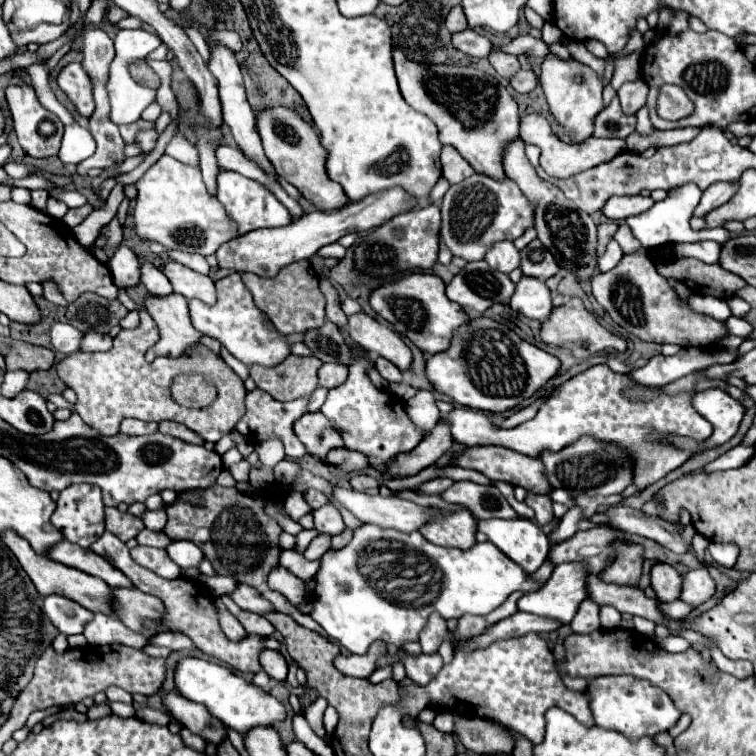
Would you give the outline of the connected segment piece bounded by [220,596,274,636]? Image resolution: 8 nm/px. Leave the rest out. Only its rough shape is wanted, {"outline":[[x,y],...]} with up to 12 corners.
{"outline":[[230,596],[220,598],[248,634],[270,636],[274,626],[258,614],[246,612]]}

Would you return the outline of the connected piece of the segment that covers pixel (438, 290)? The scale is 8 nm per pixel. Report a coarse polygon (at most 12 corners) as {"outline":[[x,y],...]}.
{"outline":[[408,274],[370,306],[422,352],[468,322],[442,278]]}

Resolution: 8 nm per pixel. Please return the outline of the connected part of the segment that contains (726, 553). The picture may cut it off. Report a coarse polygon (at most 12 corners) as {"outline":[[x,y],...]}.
{"outline":[[708,544],[708,552],[720,566],[734,566],[736,546]]}

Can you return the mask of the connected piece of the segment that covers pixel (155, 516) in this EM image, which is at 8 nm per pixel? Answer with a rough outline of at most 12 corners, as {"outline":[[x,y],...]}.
{"outline":[[166,507],[146,510],[142,514],[144,526],[160,532],[166,525]]}

